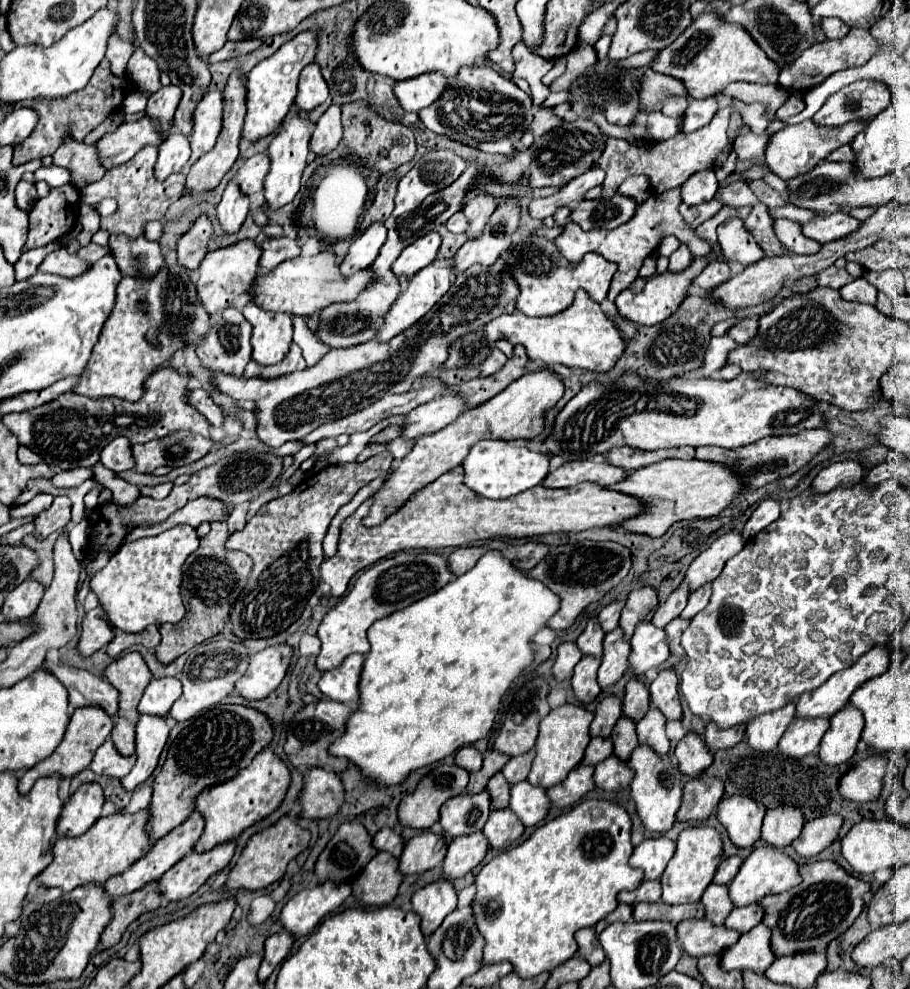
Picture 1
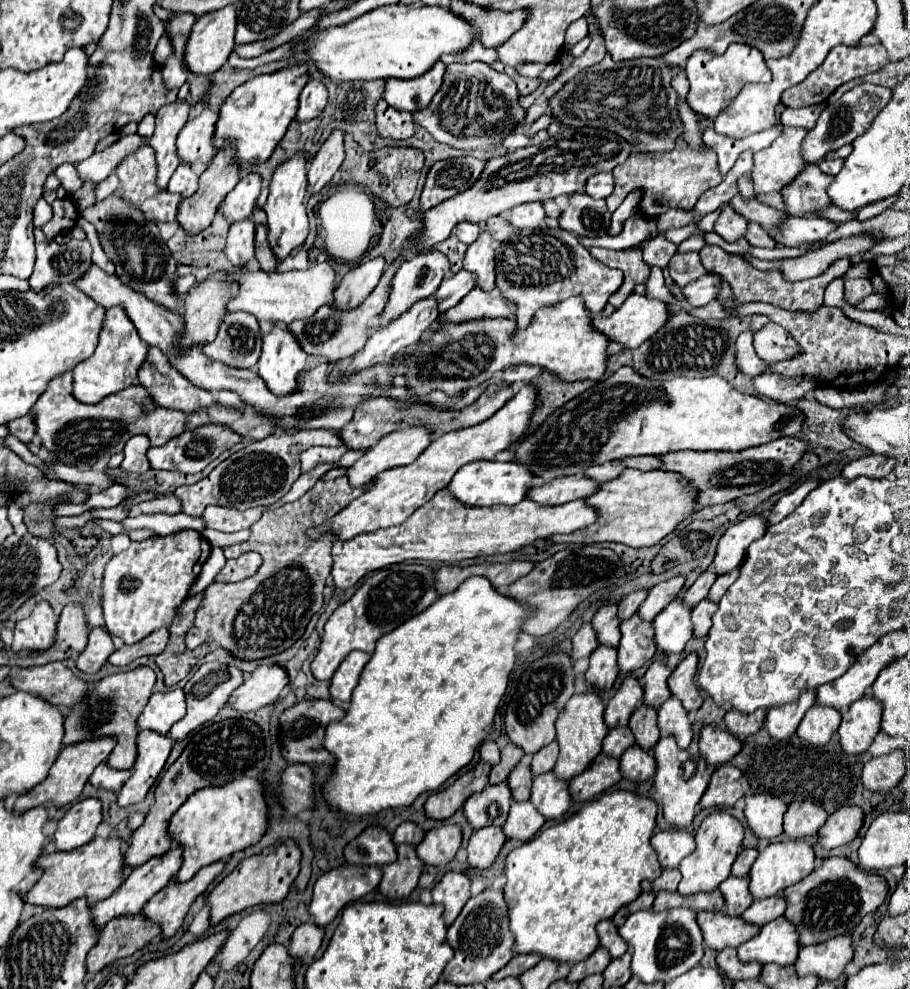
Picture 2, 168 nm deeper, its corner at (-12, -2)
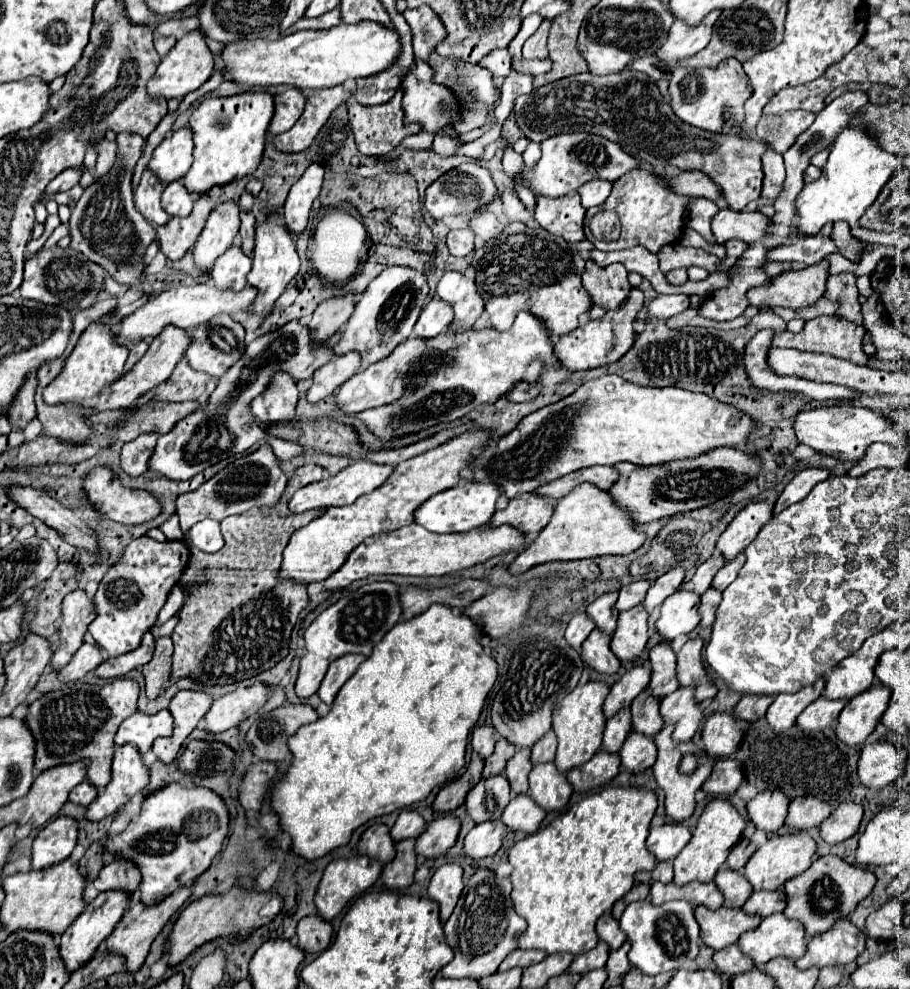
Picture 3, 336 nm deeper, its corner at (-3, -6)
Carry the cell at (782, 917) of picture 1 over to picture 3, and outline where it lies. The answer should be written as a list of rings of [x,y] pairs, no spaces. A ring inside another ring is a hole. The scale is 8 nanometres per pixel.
[[[824,855],[814,859],[814,863],[804,873],[784,883],[786,897],[788,897],[788,905],[784,913],[790,919],[802,921],[802,925],[806,927],[806,935],[814,937],[830,929],[840,917],[848,917],[856,909],[858,901],[872,891],[874,883],[876,877],[872,871],[850,865],[836,855]]]

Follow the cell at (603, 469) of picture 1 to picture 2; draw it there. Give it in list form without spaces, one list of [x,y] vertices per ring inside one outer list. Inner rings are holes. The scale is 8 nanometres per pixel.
[[[567,475],[533,487],[527,499],[533,499],[541,505],[561,505],[579,497],[591,497],[599,487],[601,483],[585,475]]]

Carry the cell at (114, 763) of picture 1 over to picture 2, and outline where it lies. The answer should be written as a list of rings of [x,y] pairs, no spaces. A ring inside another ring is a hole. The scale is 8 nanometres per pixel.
[[[103,761],[103,765],[95,767],[93,775],[89,777],[89,783],[93,783],[95,787],[103,787],[119,793],[119,789],[131,775],[133,775],[133,769],[113,769],[107,765],[107,761]]]

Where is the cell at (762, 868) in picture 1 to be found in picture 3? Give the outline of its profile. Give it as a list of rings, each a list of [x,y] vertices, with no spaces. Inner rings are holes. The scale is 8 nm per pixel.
[[[806,831],[772,835],[766,845],[762,845],[746,863],[744,875],[752,883],[754,889],[778,889],[786,883],[786,879],[800,875],[812,863],[812,855],[816,853],[816,841]]]

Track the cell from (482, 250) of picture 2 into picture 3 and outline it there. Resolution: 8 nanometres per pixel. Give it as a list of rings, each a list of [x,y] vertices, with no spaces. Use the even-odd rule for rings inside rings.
[[[448,271],[442,277],[442,281],[438,283],[436,295],[442,301],[446,301],[454,311],[454,319],[452,319],[448,331],[460,333],[460,331],[472,329],[472,325],[476,323],[476,319],[484,311],[482,297],[478,297],[478,289],[474,285],[474,279],[462,275],[462,273]]]

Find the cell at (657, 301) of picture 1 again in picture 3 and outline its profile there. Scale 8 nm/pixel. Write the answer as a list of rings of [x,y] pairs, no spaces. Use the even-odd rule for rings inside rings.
[[[632,289],[628,299],[620,307],[610,309],[600,319],[588,321],[586,325],[580,325],[574,331],[562,335],[560,341],[554,345],[554,355],[558,363],[568,371],[584,371],[618,361],[630,349],[630,345],[634,345],[636,333],[632,329],[632,323],[638,311],[640,311],[640,289]]]

